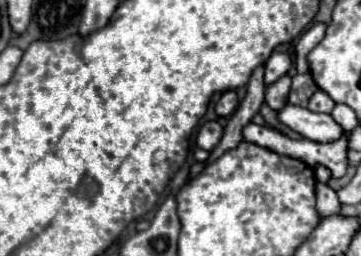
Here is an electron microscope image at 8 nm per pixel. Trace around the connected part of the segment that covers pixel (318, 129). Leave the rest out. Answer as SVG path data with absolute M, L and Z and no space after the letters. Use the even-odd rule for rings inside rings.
M287 104L277 112L277 120L313 142L331 142L341 136L339 124L329 114L315 114L303 106Z

